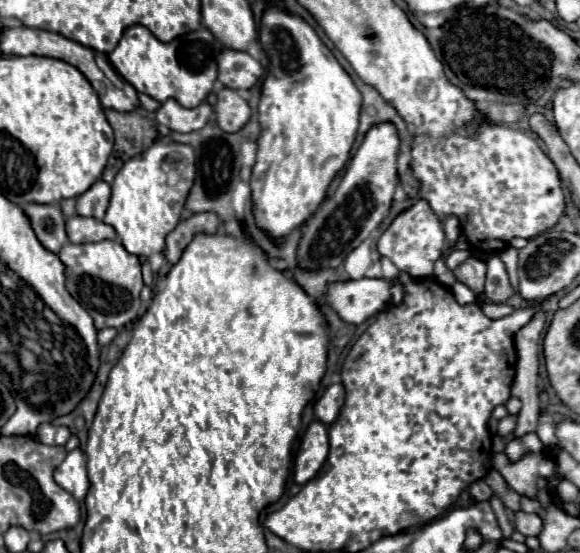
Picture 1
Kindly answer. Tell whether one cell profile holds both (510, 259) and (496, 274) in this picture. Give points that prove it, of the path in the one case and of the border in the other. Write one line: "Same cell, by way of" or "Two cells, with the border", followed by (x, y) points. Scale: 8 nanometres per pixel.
Two cells, with the border (494, 254), (499, 256), (499, 258), (501, 258), (501, 260), (505, 263), (511, 284), (513, 285), (513, 288), (517, 290)

